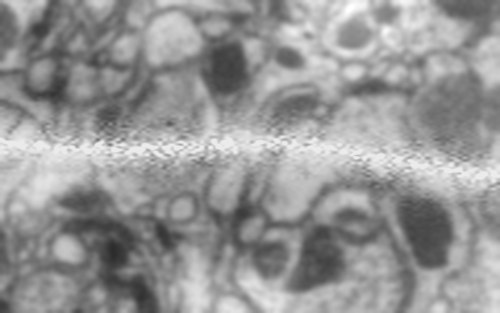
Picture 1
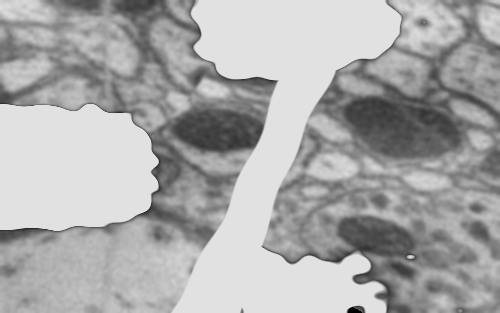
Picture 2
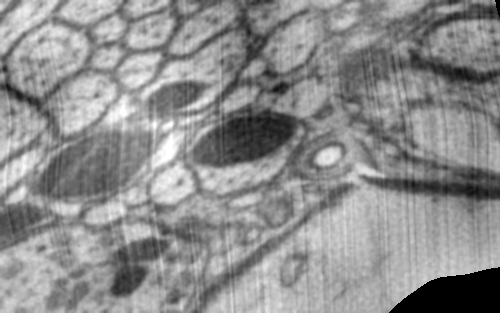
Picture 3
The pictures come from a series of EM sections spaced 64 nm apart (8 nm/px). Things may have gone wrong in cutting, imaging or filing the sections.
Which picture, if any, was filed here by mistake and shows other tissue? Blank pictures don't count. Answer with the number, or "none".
1

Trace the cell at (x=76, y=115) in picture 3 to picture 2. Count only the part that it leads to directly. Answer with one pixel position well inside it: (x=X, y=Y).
(x=408, y=73)

